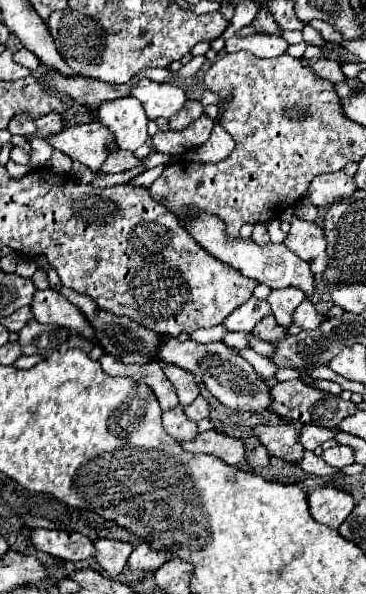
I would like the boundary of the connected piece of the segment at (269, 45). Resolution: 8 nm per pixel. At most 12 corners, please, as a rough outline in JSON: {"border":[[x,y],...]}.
{"border":[[278,35],[232,36],[226,52],[248,50],[258,58],[282,56],[288,42]]}

